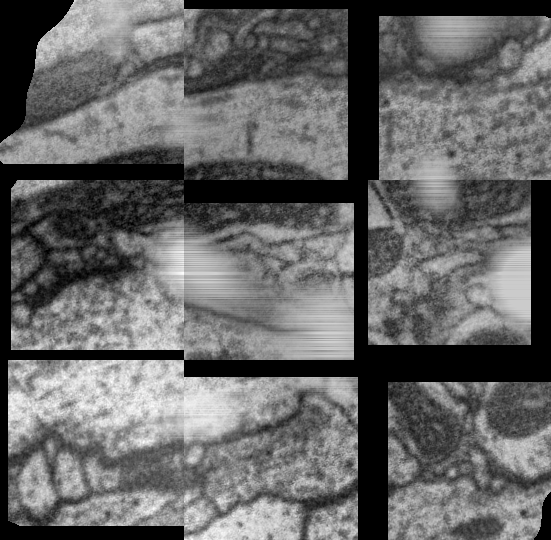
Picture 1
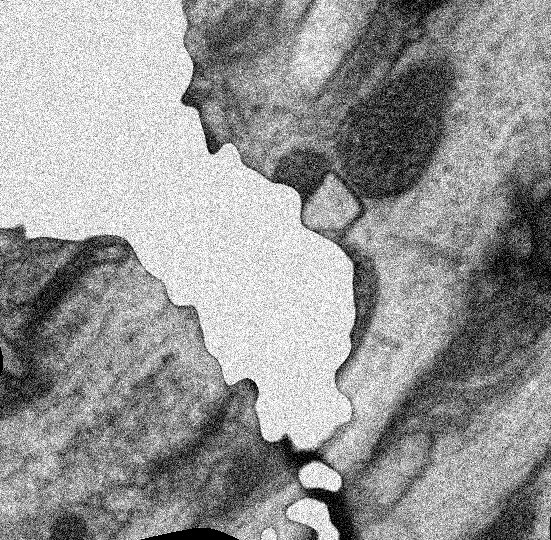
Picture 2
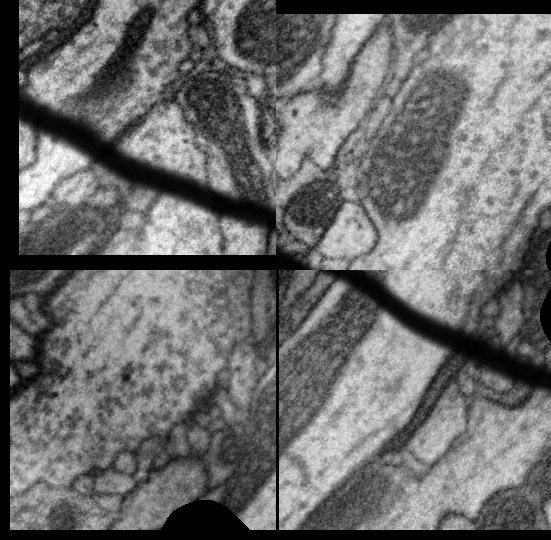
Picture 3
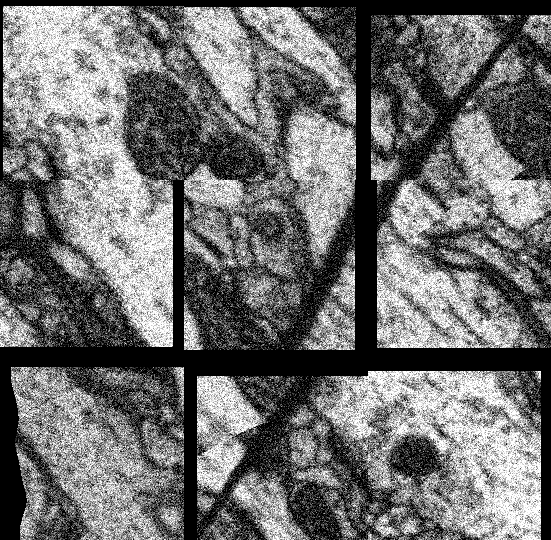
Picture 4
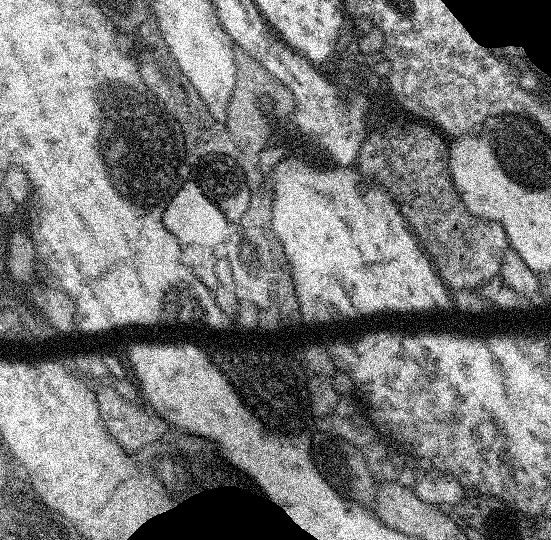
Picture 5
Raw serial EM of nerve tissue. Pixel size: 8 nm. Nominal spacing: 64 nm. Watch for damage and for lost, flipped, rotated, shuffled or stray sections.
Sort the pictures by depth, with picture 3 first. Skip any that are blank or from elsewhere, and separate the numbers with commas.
3, 1, 2, 5, 4

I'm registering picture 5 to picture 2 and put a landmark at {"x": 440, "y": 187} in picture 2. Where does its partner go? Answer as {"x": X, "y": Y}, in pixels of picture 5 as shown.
{"x": 96, "y": 199}

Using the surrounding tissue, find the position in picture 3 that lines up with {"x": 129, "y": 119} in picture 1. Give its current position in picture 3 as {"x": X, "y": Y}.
{"x": 347, "y": 429}

